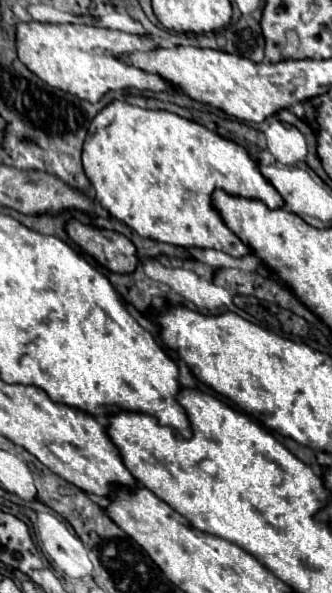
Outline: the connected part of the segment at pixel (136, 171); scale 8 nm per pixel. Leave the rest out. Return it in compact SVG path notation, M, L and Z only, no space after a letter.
M112 100L104 106L96 118L90 122L88 136L82 146L82 166L92 182L96 192L96 200L120 222L136 230L144 238L152 238L158 242L174 244L174 246L196 246L196 248L214 248L222 250L234 258L242 258L250 254L248 246L240 238L236 238L230 228L222 222L220 214L210 204L210 194L216 188L226 190L228 194L242 198L264 200L268 208L282 208L284 200L276 192L276 188L260 174L256 160L250 154L230 142L210 132L208 128L180 118L172 112L164 110L144 110L140 106L132 106L128 102Z

